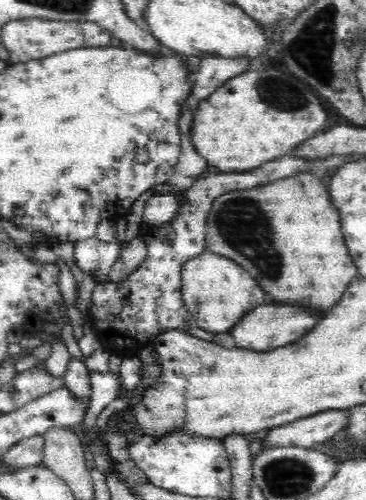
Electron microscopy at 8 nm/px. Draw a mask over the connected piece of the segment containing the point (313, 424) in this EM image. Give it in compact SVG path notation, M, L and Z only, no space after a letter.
M347 409L319 411L272 429L262 441L262 448L294 445L312 449L316 444L330 443L342 432L342 425L346 425L346 421Z

